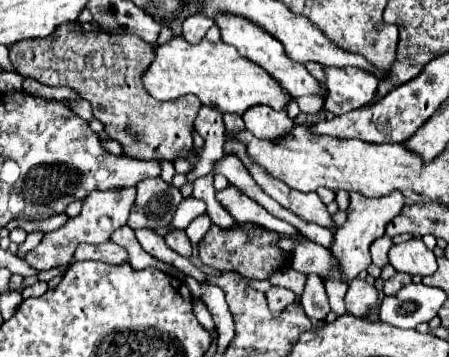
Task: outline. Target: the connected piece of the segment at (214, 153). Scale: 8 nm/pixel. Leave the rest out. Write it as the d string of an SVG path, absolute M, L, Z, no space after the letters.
M201 106L197 118L195 118L195 130L205 138L205 146L201 150L201 162L197 164L195 170L187 174L187 182L193 184L197 178L209 174L213 170L213 162L223 156L223 140L225 140L225 126L223 126L223 116L219 110L211 106Z

